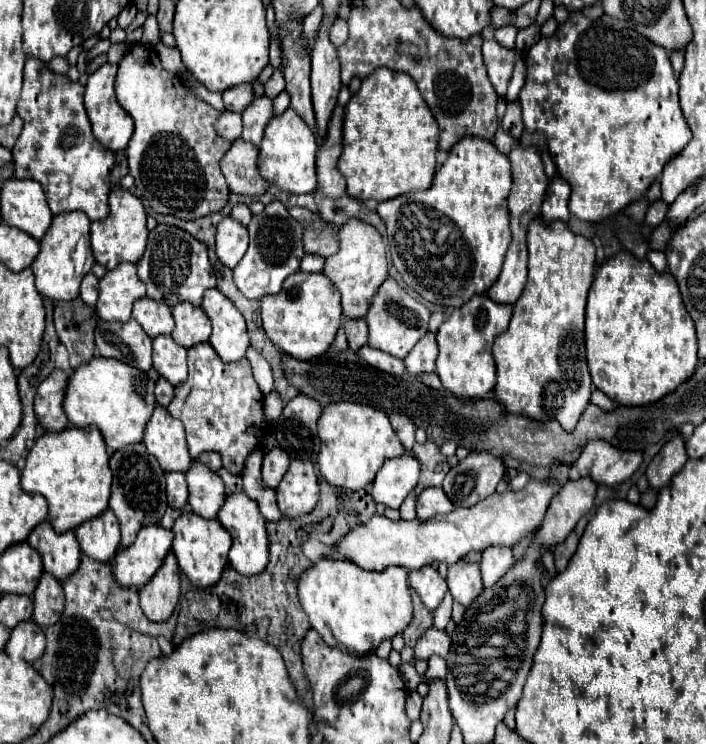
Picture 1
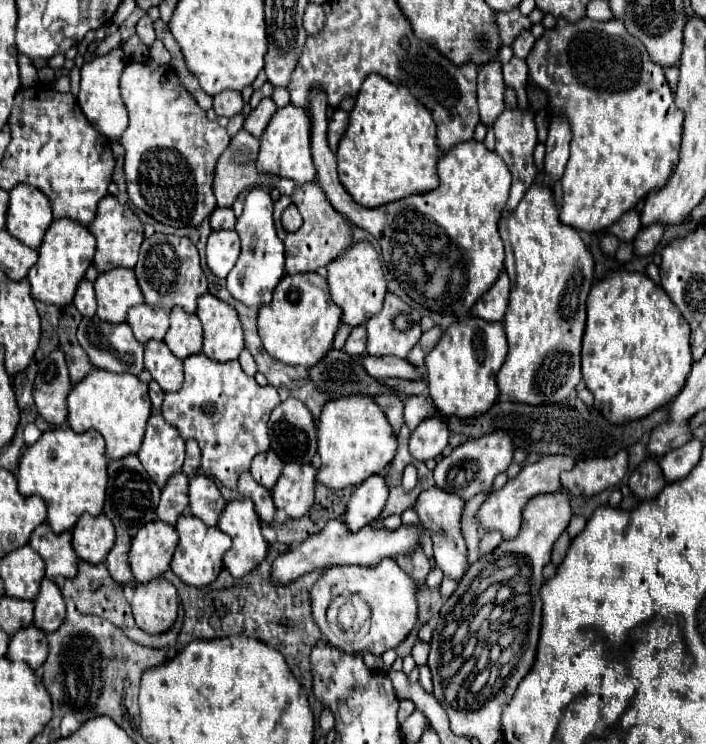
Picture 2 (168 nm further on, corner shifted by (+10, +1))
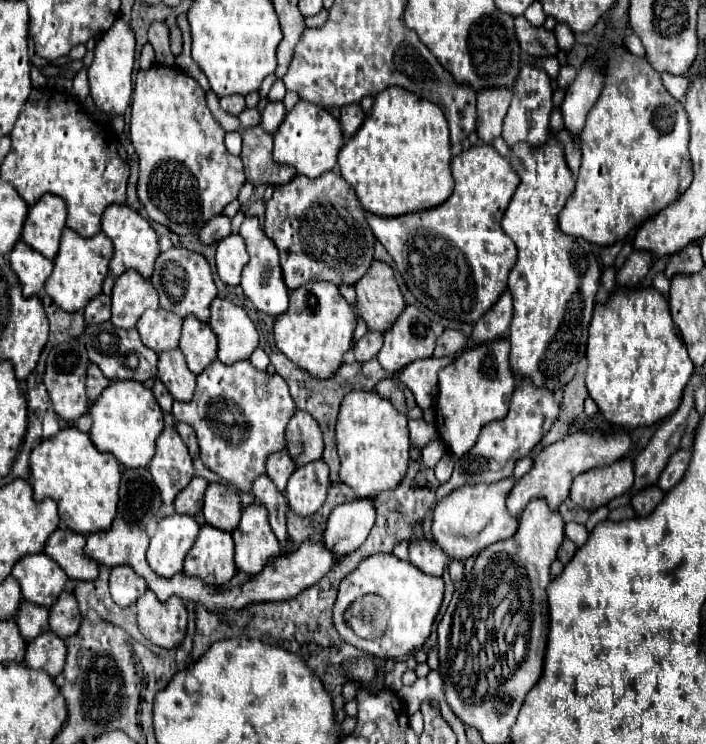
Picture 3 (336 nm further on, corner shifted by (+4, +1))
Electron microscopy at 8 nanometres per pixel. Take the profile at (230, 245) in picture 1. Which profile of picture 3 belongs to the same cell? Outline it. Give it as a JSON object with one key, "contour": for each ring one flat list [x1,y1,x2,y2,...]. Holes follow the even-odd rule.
{"contour":[[228,235,218,243,216,269,226,285,240,285,240,273,248,263,248,251,240,235]]}

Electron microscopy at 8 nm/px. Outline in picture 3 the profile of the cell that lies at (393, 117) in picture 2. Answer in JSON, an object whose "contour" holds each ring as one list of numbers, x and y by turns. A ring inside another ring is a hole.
{"contour":[[388,87,374,99,374,107,364,119,362,127,356,131,352,139,346,141,346,145,338,153,338,167,342,179,348,181,348,185,356,191,364,211,380,217,396,217,442,205,454,189,450,161,452,153,448,123,440,107,400,87]]}

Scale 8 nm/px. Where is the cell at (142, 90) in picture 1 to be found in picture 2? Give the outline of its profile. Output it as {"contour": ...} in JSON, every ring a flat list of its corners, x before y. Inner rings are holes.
{"contour":[[128,61,120,79,120,95,130,119,128,129,120,137,126,151,124,175,130,201,164,225,200,225,216,209,212,175,218,157,230,143,226,129,206,117,206,111,200,109,196,99,184,89,170,65,156,65,154,61]]}

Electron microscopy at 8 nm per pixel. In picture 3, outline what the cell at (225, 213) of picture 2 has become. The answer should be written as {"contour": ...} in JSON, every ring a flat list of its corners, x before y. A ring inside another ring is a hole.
{"contour":[[220,215,220,217,212,217,212,221,208,221,204,229,200,229,198,239,202,245,212,245,228,235,230,235,230,219,226,215]]}

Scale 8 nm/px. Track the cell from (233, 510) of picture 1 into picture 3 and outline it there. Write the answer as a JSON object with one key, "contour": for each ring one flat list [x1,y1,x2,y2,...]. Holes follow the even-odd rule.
{"contour":[[260,503,244,509,240,525,232,537,236,543,236,567,248,575,260,573,268,561,282,553,268,523,268,511]]}

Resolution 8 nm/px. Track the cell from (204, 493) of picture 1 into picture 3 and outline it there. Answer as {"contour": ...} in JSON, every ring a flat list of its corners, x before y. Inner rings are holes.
{"contour":[[210,483,204,497,202,513,208,525,232,533,232,529,236,529,236,525,240,523,242,503,238,493,228,485]]}

